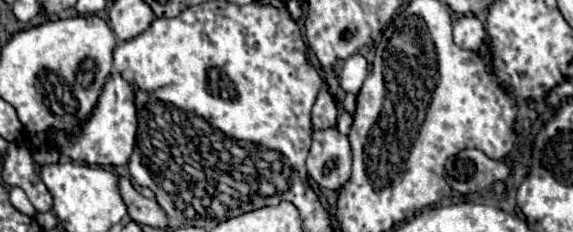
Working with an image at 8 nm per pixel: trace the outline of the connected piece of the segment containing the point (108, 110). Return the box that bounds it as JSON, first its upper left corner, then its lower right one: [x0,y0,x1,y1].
[18,73,136,165]

